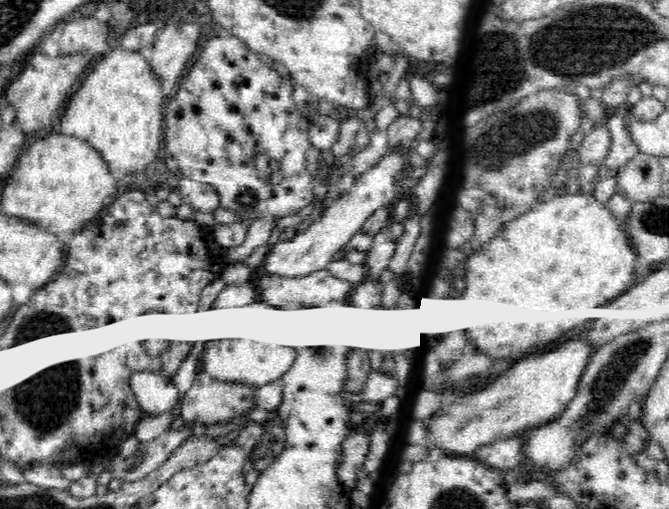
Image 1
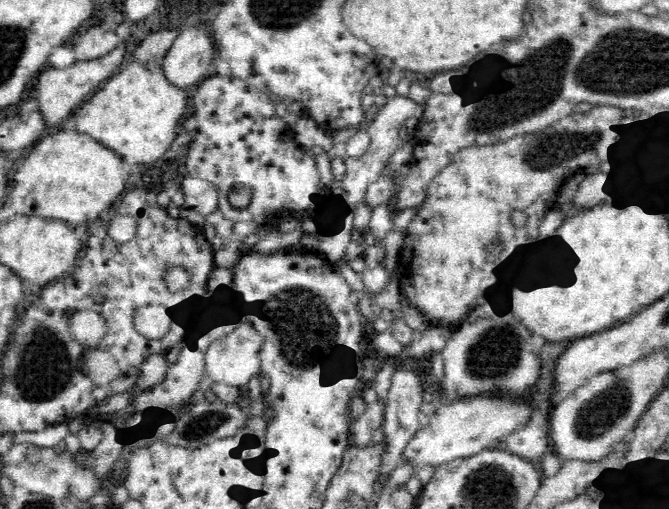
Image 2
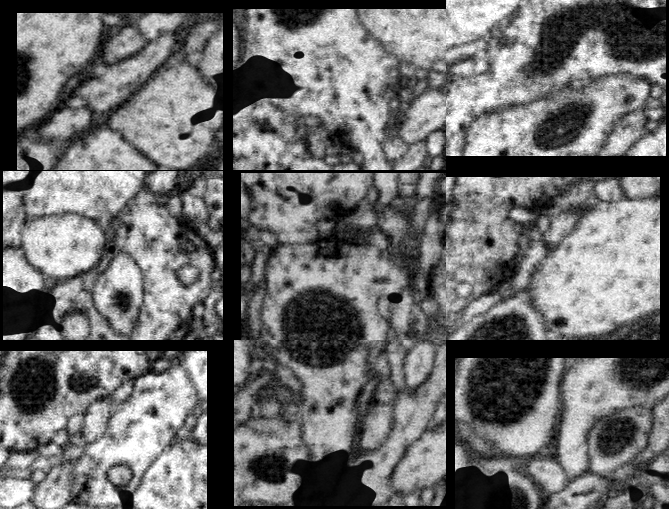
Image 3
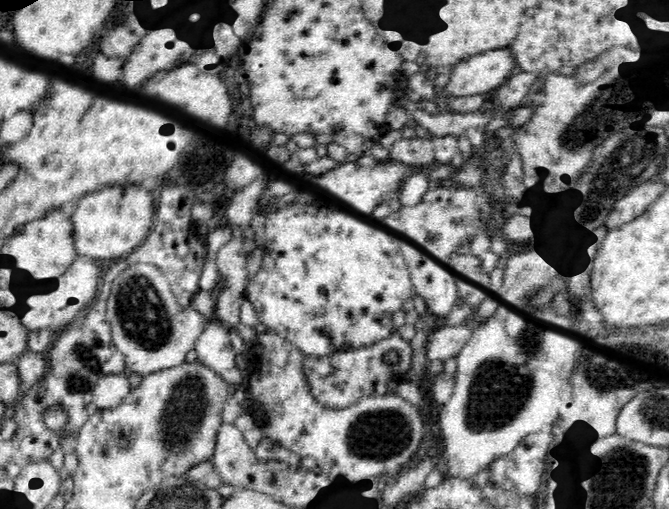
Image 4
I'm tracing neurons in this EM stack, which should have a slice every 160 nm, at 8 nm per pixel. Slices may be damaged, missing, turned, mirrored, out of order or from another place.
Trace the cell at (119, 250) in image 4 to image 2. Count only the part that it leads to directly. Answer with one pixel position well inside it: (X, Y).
(37, 250)

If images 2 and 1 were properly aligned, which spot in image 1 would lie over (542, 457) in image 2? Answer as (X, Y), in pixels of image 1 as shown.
(524, 474)

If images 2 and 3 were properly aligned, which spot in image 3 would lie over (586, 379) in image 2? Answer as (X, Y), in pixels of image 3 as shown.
(594, 397)

